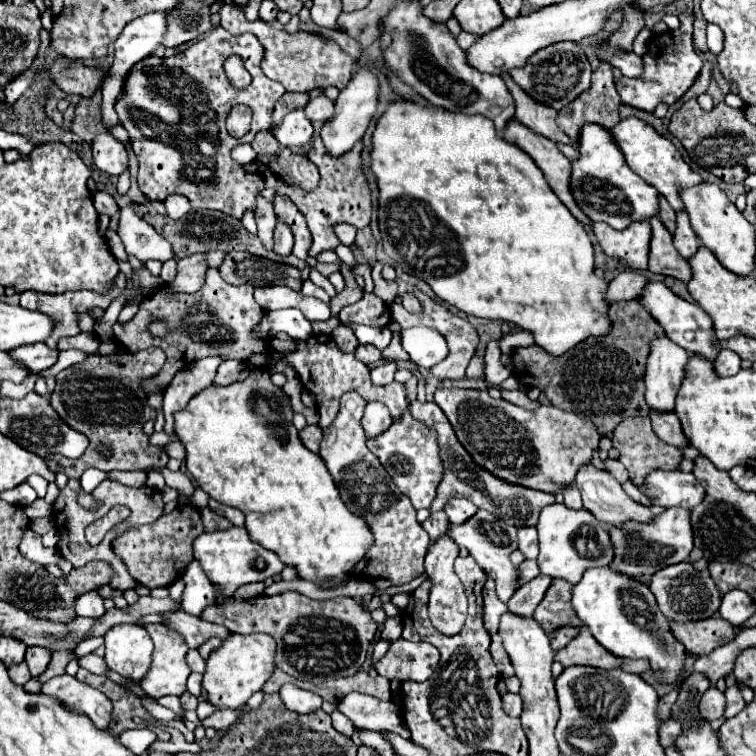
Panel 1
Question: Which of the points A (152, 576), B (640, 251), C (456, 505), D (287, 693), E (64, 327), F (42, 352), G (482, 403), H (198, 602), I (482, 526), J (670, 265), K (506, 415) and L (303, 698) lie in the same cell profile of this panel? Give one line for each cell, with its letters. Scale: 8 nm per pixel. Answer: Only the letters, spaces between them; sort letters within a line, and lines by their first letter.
A
B
C
D L
E
F
G K
H
I
J

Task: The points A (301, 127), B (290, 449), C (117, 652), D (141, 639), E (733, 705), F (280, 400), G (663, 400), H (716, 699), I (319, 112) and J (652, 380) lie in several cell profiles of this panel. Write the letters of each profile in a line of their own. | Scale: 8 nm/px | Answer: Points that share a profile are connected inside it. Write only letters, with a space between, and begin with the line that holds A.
A
B F
C D
E
G J
H
I

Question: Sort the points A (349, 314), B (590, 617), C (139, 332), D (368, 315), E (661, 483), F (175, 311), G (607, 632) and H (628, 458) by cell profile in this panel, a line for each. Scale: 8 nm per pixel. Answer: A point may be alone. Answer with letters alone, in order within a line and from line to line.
A D
B G
C F
E
H

